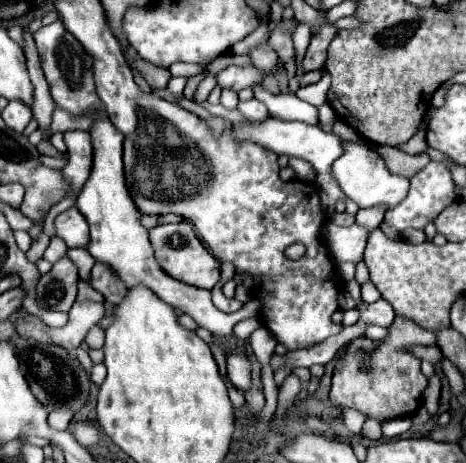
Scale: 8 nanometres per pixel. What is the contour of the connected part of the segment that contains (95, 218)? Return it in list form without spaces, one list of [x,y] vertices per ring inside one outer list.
[[[99,108],[85,110],[85,116],[93,120],[93,126],[89,130],[91,142],[93,142],[93,168],[91,168],[89,180],[85,182],[81,194],[77,196],[75,206],[83,212],[83,216],[89,222],[89,228],[91,228],[91,242],[89,242],[87,250],[93,254],[95,260],[105,262],[111,268],[115,268],[115,272],[121,276],[121,280],[129,288],[133,288],[137,284],[151,288],[163,302],[167,302],[169,306],[173,306],[179,312],[189,314],[197,322],[197,326],[209,330],[223,346],[227,346],[235,324],[242,319],[256,316],[259,312],[259,302],[252,299],[244,304],[239,312],[225,314],[213,306],[209,290],[181,284],[181,282],[173,280],[171,276],[167,276],[157,266],[157,262],[153,258],[153,248],[147,238],[147,230],[139,224],[141,214],[137,212],[135,204],[129,198],[129,192],[125,188],[123,162],[121,162],[123,136],[121,136],[121,132],[117,132],[117,128],[111,124],[111,120]]]

